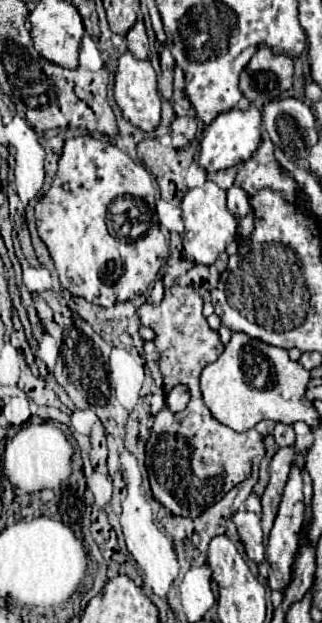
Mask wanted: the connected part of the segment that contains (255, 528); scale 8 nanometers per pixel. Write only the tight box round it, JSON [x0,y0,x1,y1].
[232,511,265,563]

